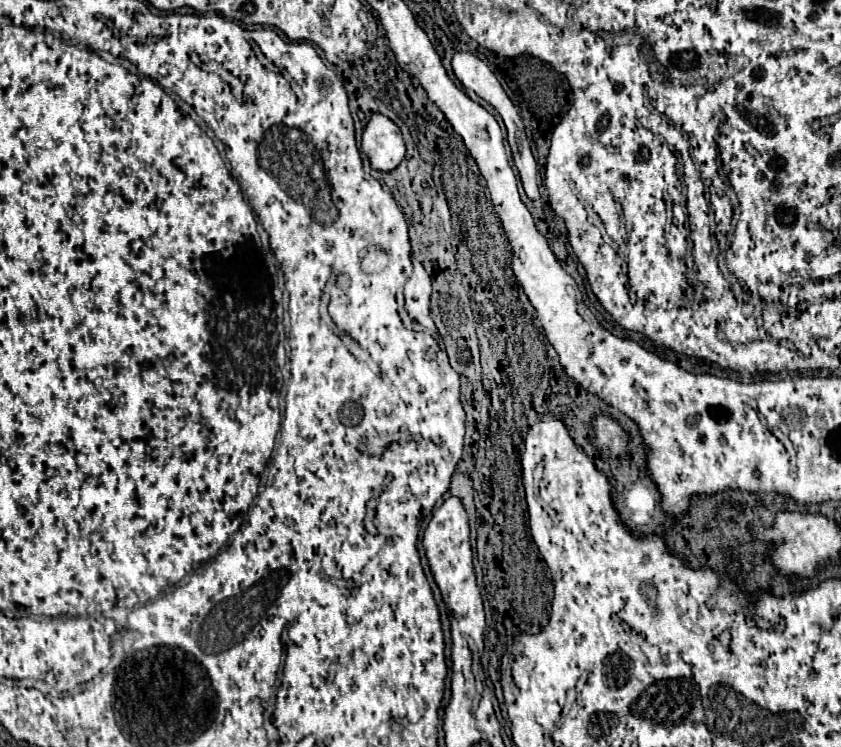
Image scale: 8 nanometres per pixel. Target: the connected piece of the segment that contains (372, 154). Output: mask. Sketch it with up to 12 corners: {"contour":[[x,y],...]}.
{"contour":[[372,115],[362,151],[372,169],[394,171],[406,155],[400,129]]}

